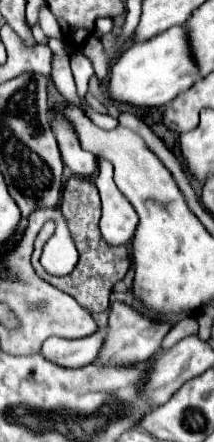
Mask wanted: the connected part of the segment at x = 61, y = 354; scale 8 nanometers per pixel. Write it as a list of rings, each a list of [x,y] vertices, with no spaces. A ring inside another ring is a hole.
[[[97,331],[85,339],[47,339],[47,343],[43,345],[41,353],[43,357],[51,359],[53,363],[61,365],[61,367],[85,367],[89,363],[93,363],[99,357],[99,351],[103,347],[105,341],[105,333]]]

